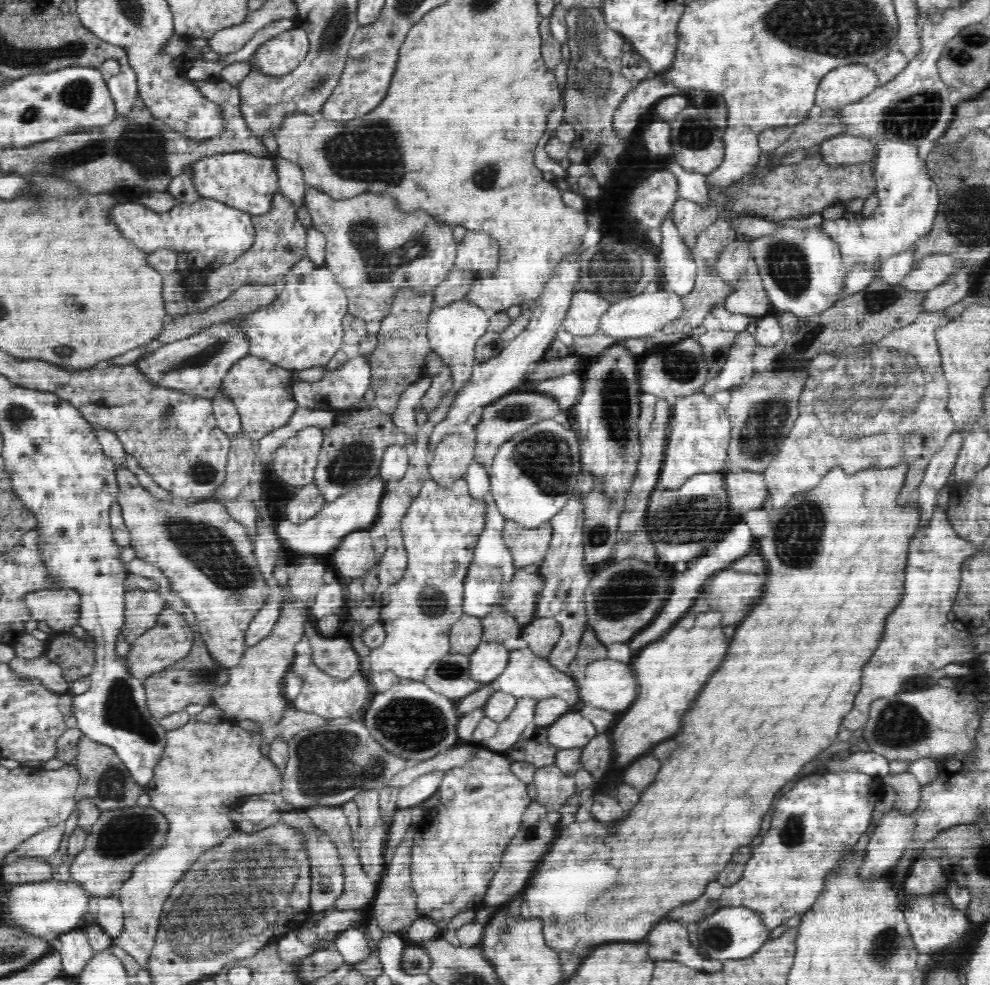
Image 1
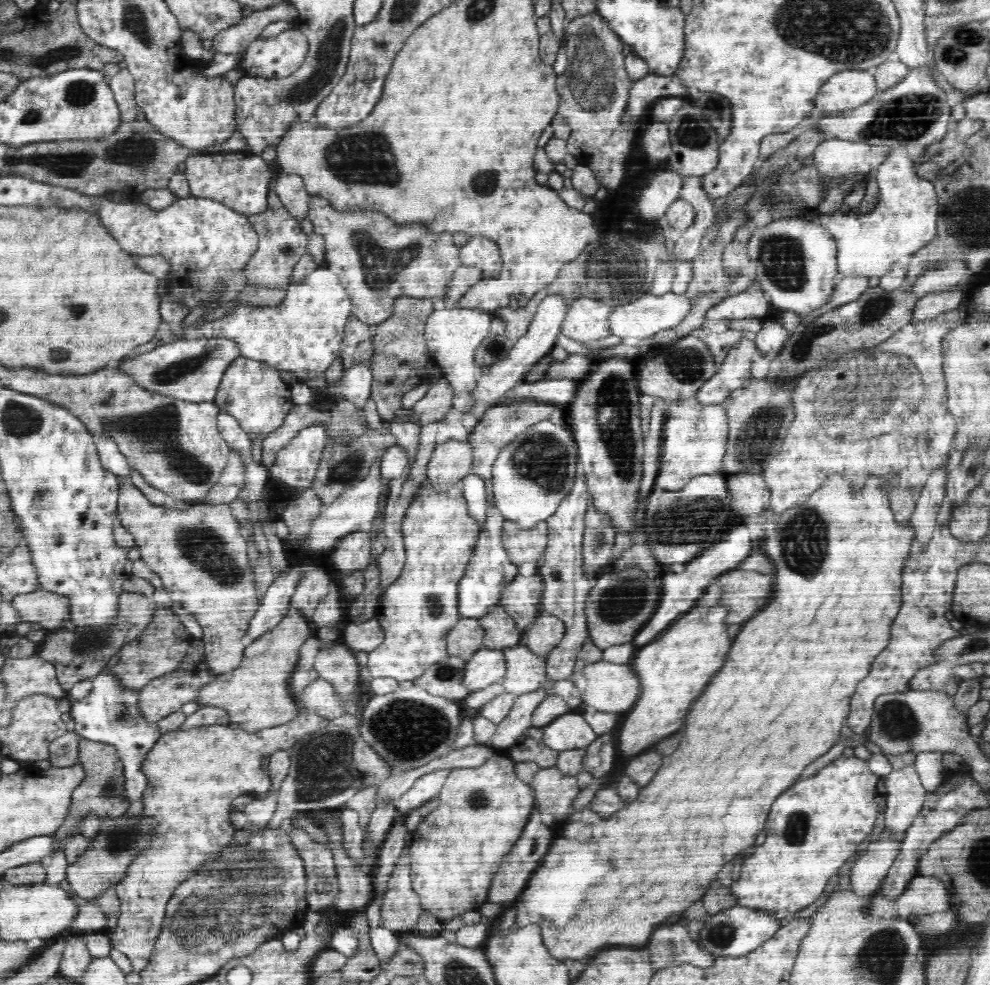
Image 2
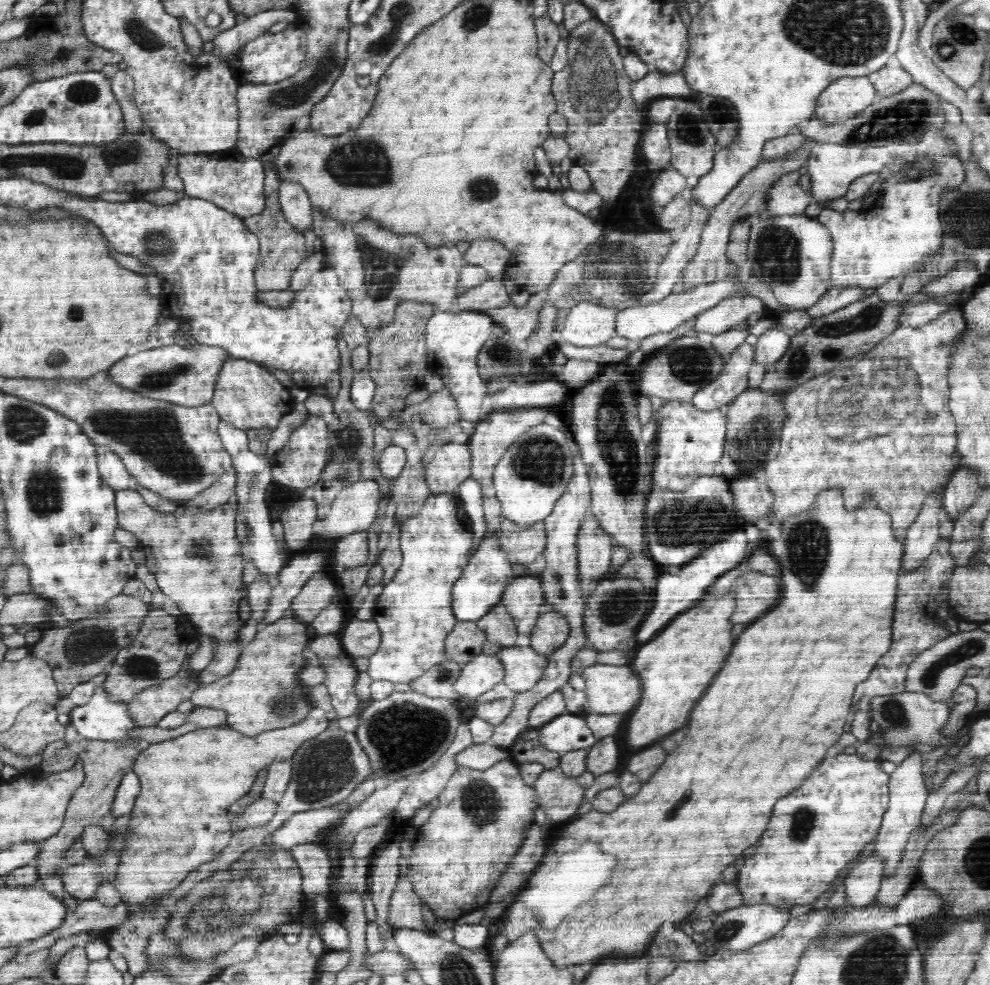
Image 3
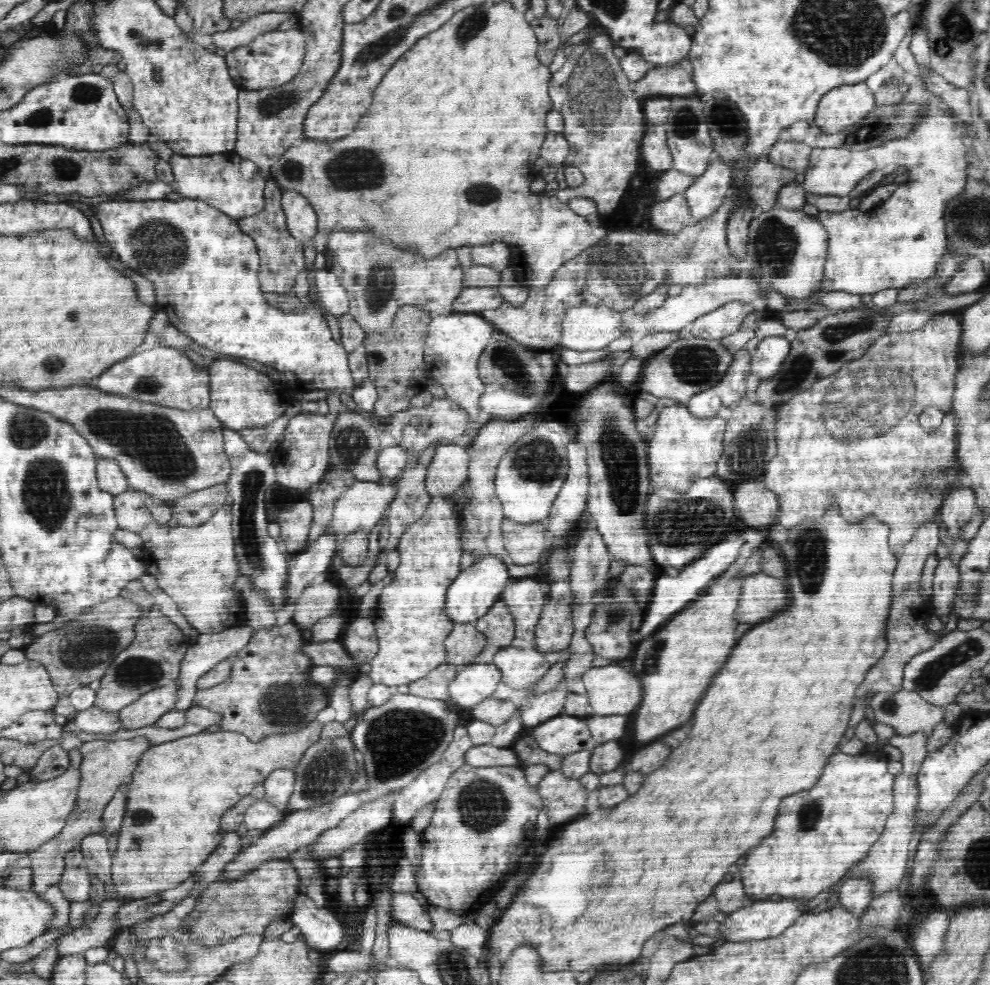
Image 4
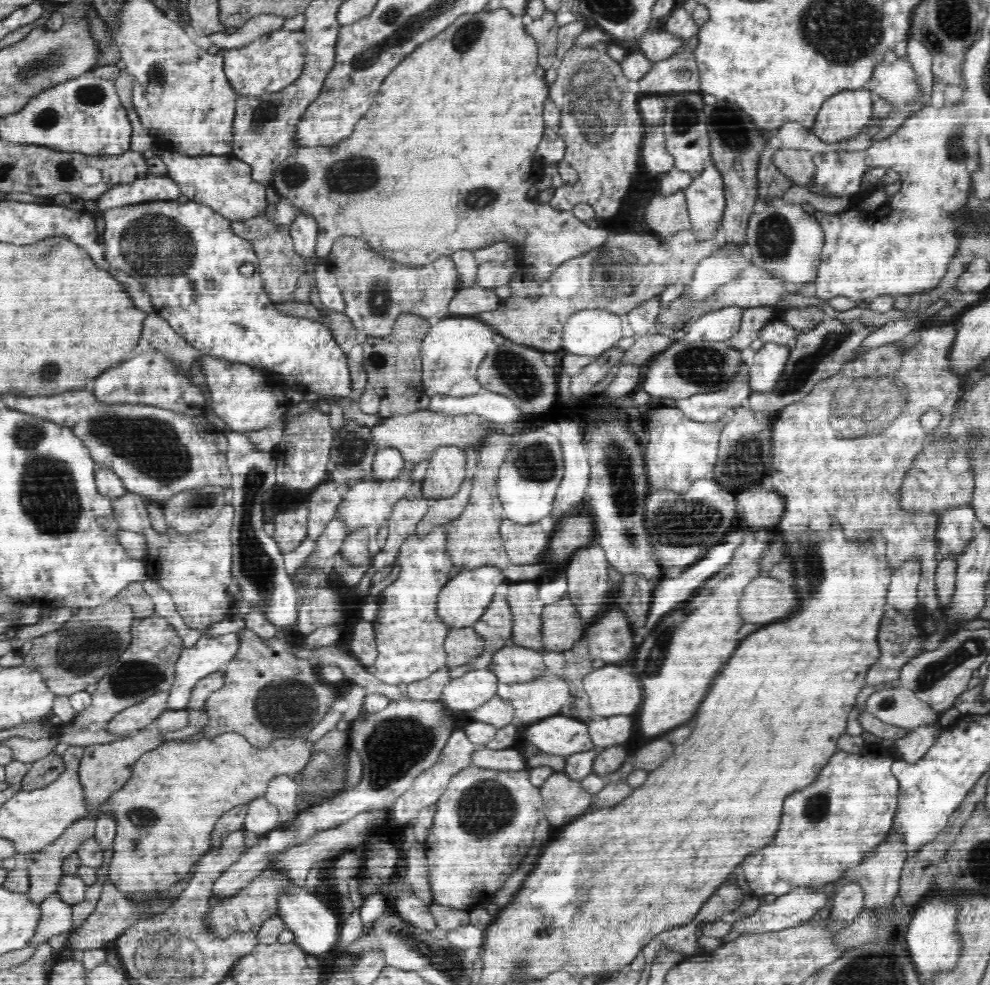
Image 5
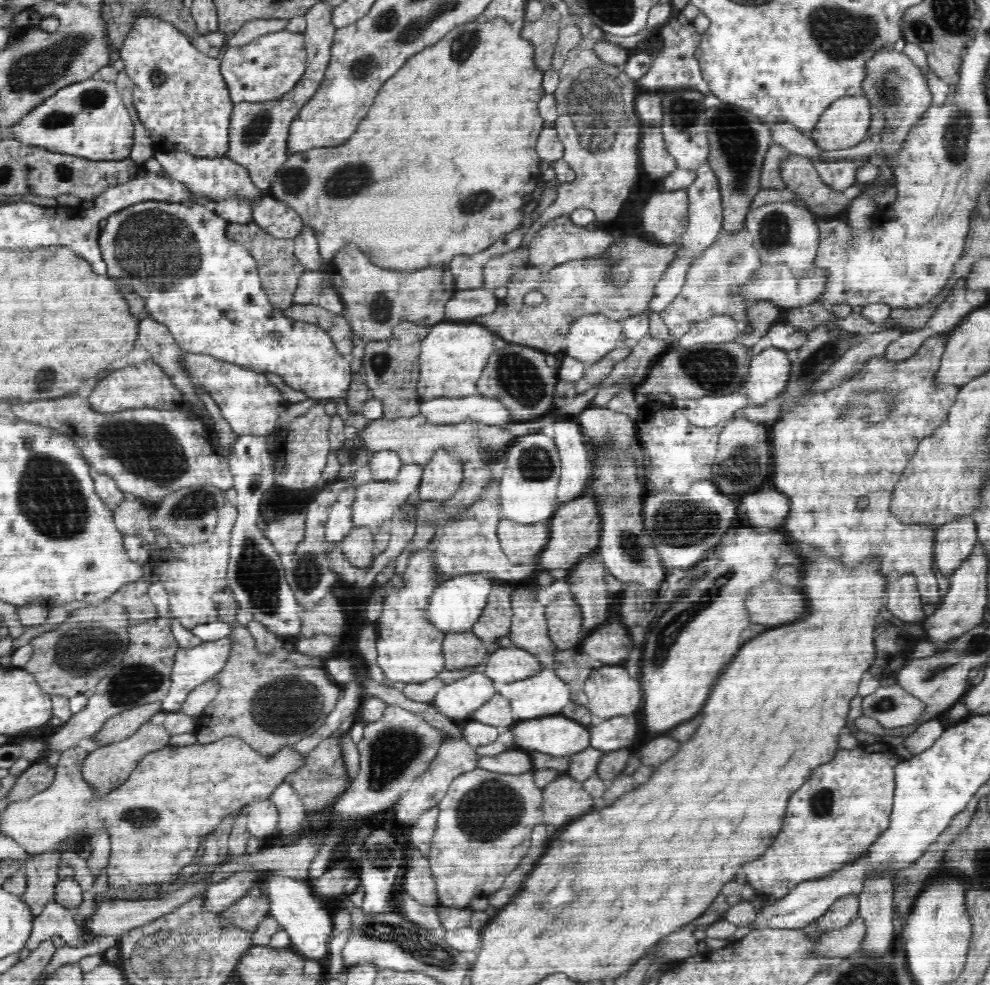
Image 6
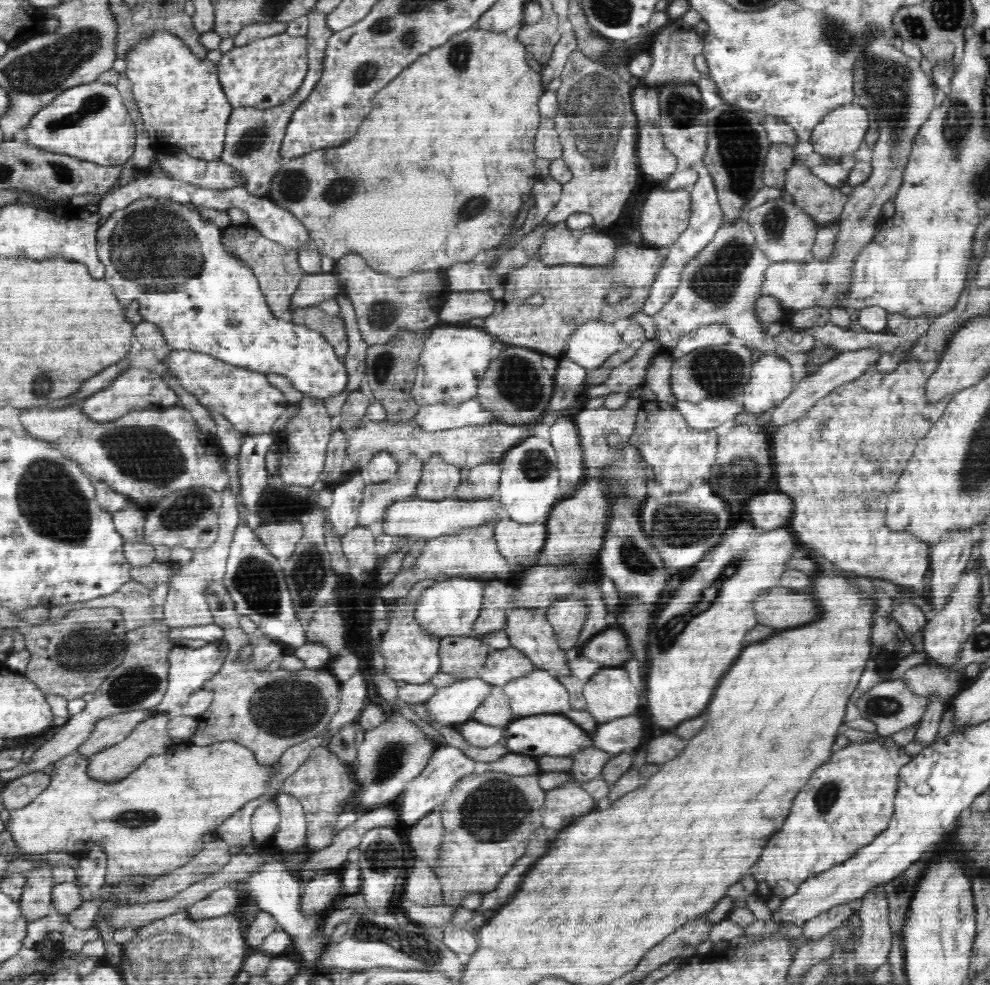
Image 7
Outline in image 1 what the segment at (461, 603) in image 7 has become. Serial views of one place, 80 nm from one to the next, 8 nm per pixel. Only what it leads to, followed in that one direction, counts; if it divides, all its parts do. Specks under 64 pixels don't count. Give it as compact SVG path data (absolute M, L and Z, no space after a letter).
M492 500L488 502L487 510L488 524L486 524L484 532L480 534L480 540L476 544L476 554L474 554L476 558L472 560L463 584L463 612L466 615L480 618L487 616L492 608L501 604L505 596L505 588L518 569L513 563L513 556L508 552L508 548L504 546L502 540L502 528L504 528L506 518L500 514Z

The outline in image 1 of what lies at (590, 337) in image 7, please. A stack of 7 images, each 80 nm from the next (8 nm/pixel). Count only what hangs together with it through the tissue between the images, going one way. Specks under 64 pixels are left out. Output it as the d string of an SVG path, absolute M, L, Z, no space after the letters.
M590 289L574 291L571 306L568 308L561 326L574 336L594 336L600 334L600 316L608 310L611 302Z

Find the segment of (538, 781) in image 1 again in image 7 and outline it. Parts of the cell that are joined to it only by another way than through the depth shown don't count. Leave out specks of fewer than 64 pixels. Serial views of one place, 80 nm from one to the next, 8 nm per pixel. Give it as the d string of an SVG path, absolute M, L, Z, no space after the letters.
M570 779L566 784L546 791L543 826L562 830L576 818L597 808L596 804L580 783Z

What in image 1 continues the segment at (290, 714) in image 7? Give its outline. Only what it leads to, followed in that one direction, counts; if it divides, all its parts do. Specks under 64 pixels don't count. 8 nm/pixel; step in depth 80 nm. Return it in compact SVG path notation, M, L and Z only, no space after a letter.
M285 600L281 606L280 619L272 633L247 648L241 655L239 666L228 672L228 683L211 692L211 702L224 711L224 716L228 720L252 720L262 726L281 721L282 712L292 706L284 697L283 682L297 654L294 647L305 636L309 623L308 615L299 605Z

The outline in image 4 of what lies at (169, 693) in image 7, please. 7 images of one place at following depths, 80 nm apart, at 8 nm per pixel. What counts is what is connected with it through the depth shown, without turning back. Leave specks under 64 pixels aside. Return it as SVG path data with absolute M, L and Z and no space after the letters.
M244 625L224 631L222 634L200 634L196 642L188 646L188 651L186 651L184 660L182 660L182 664L180 664L180 678L178 679L181 682L180 696L178 696L178 702L176 702L173 710L187 711L189 708L196 706L193 703L193 697L197 692L197 681L204 676L204 674L207 674L210 669L216 667L221 661L224 661L225 658L242 650L242 648L250 642L253 633L254 630Z

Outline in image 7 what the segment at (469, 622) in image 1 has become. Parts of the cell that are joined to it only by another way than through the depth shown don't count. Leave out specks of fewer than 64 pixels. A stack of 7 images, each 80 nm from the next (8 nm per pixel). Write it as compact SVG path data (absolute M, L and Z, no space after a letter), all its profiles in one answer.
M446 636L440 639L440 672L456 681L479 678L492 649L479 637Z

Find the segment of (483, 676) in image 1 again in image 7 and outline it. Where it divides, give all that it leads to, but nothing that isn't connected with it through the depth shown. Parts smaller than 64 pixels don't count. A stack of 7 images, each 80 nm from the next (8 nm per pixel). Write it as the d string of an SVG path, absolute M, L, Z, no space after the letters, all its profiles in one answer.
M472 678L439 688L425 702L429 712L426 722L431 720L433 724L451 726L471 720L472 714L490 694L492 687L480 678Z

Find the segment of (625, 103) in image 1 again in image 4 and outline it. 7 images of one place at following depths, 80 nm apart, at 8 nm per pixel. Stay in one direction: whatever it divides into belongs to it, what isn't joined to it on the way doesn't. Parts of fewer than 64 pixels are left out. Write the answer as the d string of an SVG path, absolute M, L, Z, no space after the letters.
M684 57L676 66L654 66L644 78L636 81L633 92L640 101L662 97L662 94L666 97L696 94L696 83L692 82L688 57Z

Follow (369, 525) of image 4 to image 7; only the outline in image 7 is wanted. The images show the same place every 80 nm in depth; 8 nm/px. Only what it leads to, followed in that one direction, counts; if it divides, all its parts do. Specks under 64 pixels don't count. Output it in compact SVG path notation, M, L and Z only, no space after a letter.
M410 455L403 463L399 463L396 474L389 481L366 485L364 492L362 492L362 502L360 506L358 506L358 524L366 527L372 524L372 522L381 522L388 505L391 505L398 499L414 497L416 487L423 473L424 463L425 462L416 457L416 455Z

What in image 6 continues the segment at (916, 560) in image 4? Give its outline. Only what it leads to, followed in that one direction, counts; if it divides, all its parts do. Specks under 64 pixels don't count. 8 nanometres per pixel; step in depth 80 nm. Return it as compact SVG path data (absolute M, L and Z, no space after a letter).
M902 574L900 578L896 576L894 582L890 580L888 590L887 608L892 615L900 620L923 623L926 614L914 574Z

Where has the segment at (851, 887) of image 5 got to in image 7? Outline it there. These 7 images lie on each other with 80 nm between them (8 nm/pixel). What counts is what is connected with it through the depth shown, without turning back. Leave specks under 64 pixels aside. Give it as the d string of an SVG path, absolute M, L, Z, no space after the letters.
M846 903L834 906L834 908L804 923L801 926L801 935L804 936L804 940L816 940L822 938L822 936L826 936L826 934L832 932L834 929L840 928L843 920L854 914L853 905L853 903Z

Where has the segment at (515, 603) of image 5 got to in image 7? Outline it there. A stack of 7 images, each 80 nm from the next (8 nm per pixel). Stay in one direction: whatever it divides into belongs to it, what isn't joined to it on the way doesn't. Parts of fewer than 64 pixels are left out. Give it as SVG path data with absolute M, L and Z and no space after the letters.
M512 608L507 614L508 624L505 628L510 645L523 652L537 669L546 670L552 677L568 677L571 674L570 668L566 664L566 653L557 644L552 626L548 623L547 612L536 609Z

